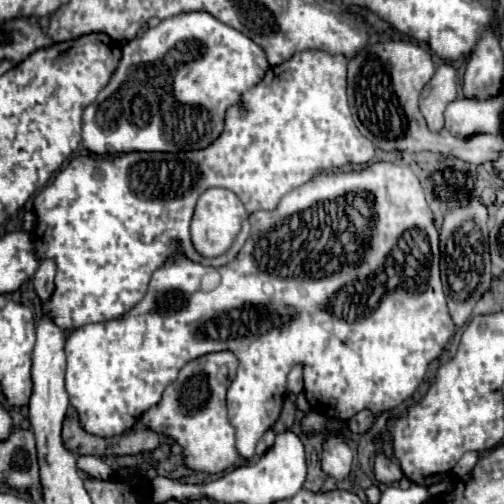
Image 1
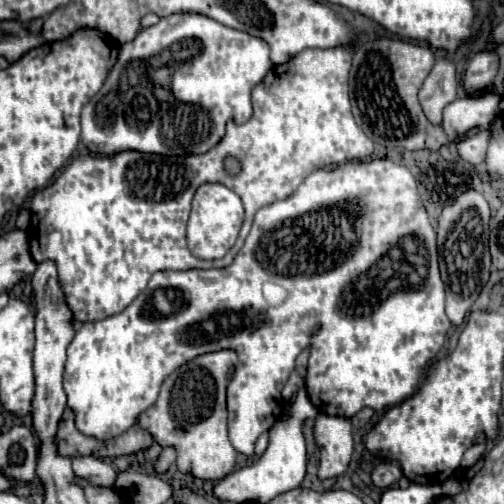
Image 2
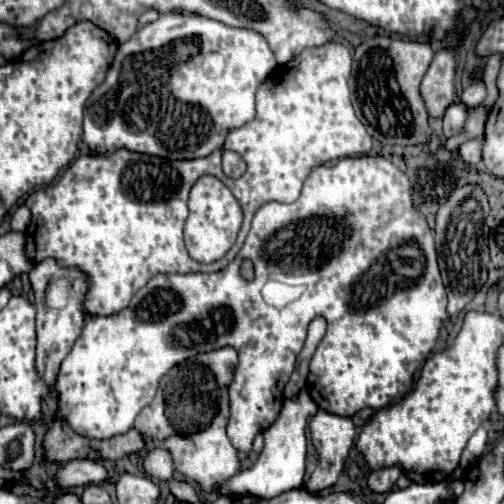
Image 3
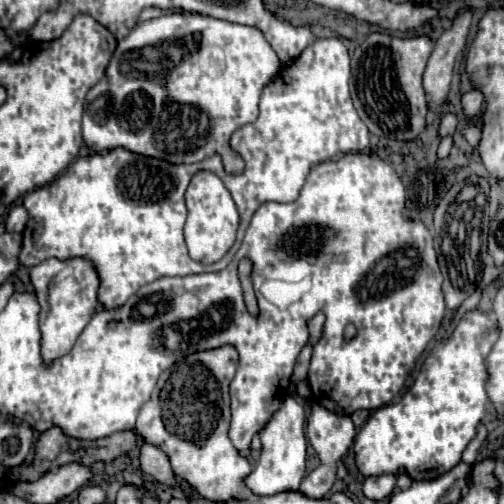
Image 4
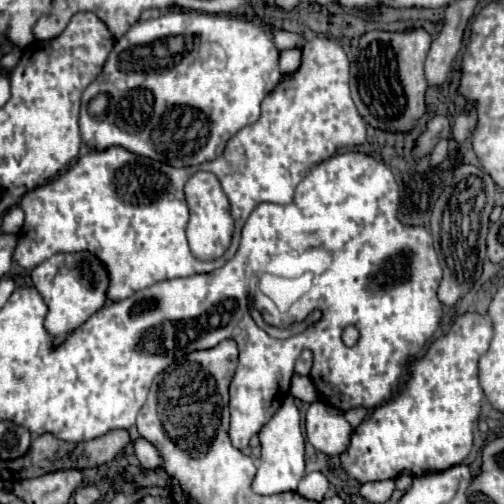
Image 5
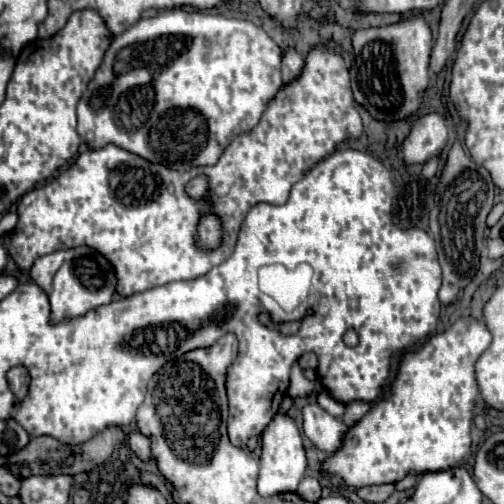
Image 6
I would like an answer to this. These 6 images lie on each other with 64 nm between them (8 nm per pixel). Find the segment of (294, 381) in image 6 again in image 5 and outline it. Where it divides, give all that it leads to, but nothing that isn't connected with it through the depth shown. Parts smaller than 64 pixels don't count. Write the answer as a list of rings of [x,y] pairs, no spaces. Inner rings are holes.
[[[294,374],[292,376],[292,384],[290,384],[290,396],[292,398],[300,398],[304,402],[314,402],[318,398],[318,392],[316,392],[316,386],[312,384],[310,376]]]

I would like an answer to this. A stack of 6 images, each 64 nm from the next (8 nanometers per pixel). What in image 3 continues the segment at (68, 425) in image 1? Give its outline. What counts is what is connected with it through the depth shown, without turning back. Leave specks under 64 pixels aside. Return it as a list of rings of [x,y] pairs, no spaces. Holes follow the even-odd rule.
[[[54,420],[46,430],[44,442],[44,458],[50,464],[66,464],[74,458],[86,458],[90,452],[90,440],[78,436],[64,420]]]

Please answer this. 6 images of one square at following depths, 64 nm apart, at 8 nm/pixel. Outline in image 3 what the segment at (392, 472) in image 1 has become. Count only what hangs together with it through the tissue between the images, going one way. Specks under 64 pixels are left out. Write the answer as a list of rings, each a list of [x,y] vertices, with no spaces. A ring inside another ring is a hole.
[[[392,466],[392,468],[384,468],[384,470],[376,470],[376,472],[370,472],[368,476],[368,488],[372,492],[378,492],[378,494],[386,494],[394,488],[398,476],[402,474],[402,470],[398,466]]]

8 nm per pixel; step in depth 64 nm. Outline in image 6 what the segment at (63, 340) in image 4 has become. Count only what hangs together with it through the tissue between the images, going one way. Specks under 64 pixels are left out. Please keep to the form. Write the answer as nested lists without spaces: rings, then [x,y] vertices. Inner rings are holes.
[[[90,246],[64,248],[58,252],[40,256],[34,262],[34,266],[30,268],[30,276],[50,296],[52,322],[78,318],[92,308],[98,308],[102,304],[110,304],[118,296],[114,266],[100,252],[96,252]]]

